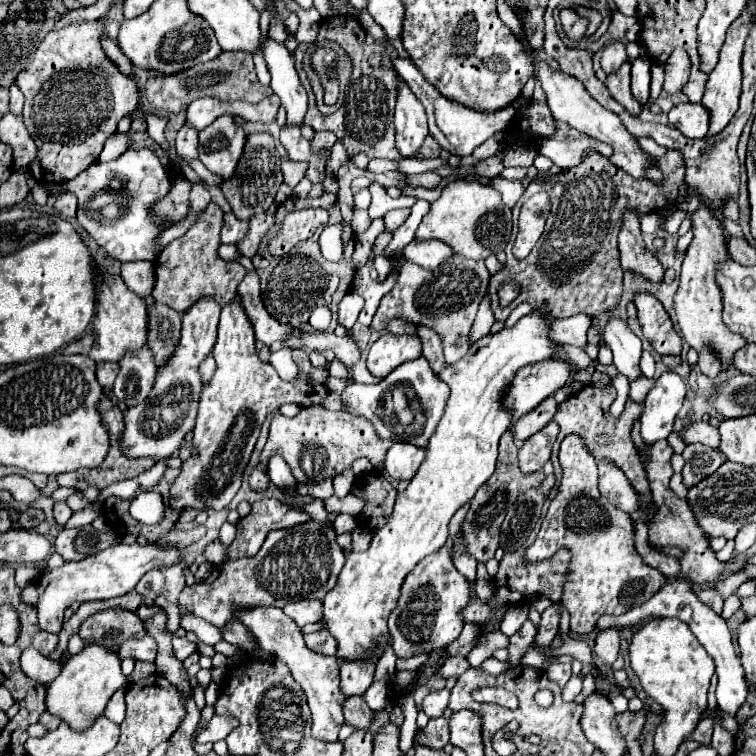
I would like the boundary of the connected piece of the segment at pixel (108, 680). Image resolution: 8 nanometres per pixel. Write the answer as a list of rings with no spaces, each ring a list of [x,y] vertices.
[[[92,644],[68,658],[60,676],[50,684],[50,690],[46,694],[46,710],[60,720],[66,720],[74,730],[84,730],[92,718],[104,712],[112,694],[126,684],[128,678],[122,674],[118,652],[110,652],[104,646]]]

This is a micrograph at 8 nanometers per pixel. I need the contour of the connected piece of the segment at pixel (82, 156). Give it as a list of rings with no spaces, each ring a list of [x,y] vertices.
[[[90,20],[82,24],[70,24],[62,30],[52,30],[30,58],[28,68],[22,70],[16,78],[16,84],[26,98],[22,110],[24,124],[38,146],[36,164],[46,174],[46,178],[38,178],[42,184],[68,182],[76,178],[80,172],[84,172],[90,164],[98,160],[104,140],[112,134],[112,130],[116,130],[120,118],[136,110],[138,100],[136,84],[128,76],[120,74],[120,70],[104,54],[100,46],[102,30],[104,30],[102,20]]]

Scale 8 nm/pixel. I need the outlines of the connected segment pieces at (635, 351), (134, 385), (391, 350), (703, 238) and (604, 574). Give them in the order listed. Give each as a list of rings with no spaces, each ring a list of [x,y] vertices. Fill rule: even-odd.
[[[610,318],[604,328],[604,342],[614,354],[614,366],[620,374],[626,374],[632,380],[640,376],[640,354],[642,354],[642,342],[640,338],[630,330],[630,326],[622,318]]]
[[[148,344],[136,352],[126,352],[120,362],[120,372],[114,382],[114,396],[126,406],[136,406],[148,398],[156,376],[154,356]]]
[[[382,334],[368,352],[368,370],[376,378],[384,378],[408,360],[416,360],[420,356],[420,338],[416,336],[396,336]]]
[[[700,208],[692,214],[692,230],[694,230],[694,240],[686,252],[682,270],[680,270],[680,286],[674,296],[674,308],[678,316],[678,326],[682,330],[684,340],[688,342],[690,348],[702,350],[710,346],[712,350],[718,352],[722,366],[728,366],[728,360],[732,360],[732,352],[744,346],[744,338],[736,336],[728,330],[728,326],[722,322],[722,300],[720,300],[720,288],[716,286],[716,268],[720,262],[728,260],[728,250],[726,250],[726,238],[724,238],[724,226],[716,222],[714,214],[706,208]]]
[[[566,436],[564,438],[564,442],[560,446],[560,466],[562,466],[564,476],[562,476],[558,494],[552,500],[552,504],[548,508],[548,514],[542,520],[542,528],[536,536],[536,542],[528,548],[526,558],[528,560],[542,560],[542,558],[554,556],[560,548],[570,550],[572,560],[568,564],[566,584],[564,584],[564,592],[562,592],[560,600],[572,616],[570,624],[578,624],[578,626],[570,626],[570,630],[584,636],[584,634],[590,634],[596,628],[596,622],[598,622],[600,616],[604,616],[604,614],[620,616],[620,614],[644,604],[648,598],[652,598],[658,592],[658,588],[664,586],[666,576],[662,576],[656,568],[646,566],[642,562],[642,558],[638,556],[638,552],[634,550],[632,520],[626,512],[618,510],[606,498],[601,497],[598,489],[596,461],[593,456],[588,456],[588,452],[584,452],[583,440],[580,440],[578,436]]]

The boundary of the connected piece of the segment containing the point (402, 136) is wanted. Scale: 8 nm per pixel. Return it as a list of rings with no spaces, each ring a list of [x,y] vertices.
[[[400,78],[400,92],[396,102],[394,126],[396,126],[398,152],[402,154],[402,158],[414,158],[422,148],[424,138],[428,136],[428,124],[422,104],[416,100],[416,96],[404,84],[402,78]]]

